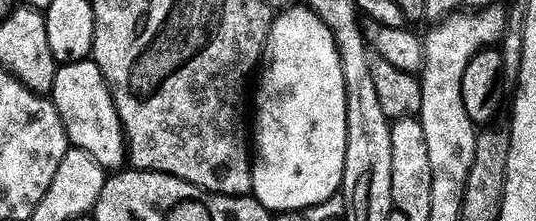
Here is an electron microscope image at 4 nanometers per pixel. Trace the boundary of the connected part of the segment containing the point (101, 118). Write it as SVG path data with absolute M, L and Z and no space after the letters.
M94 60L62 64L49 95L64 123L72 148L90 153L106 171L120 170L126 164L127 136L109 86Z

